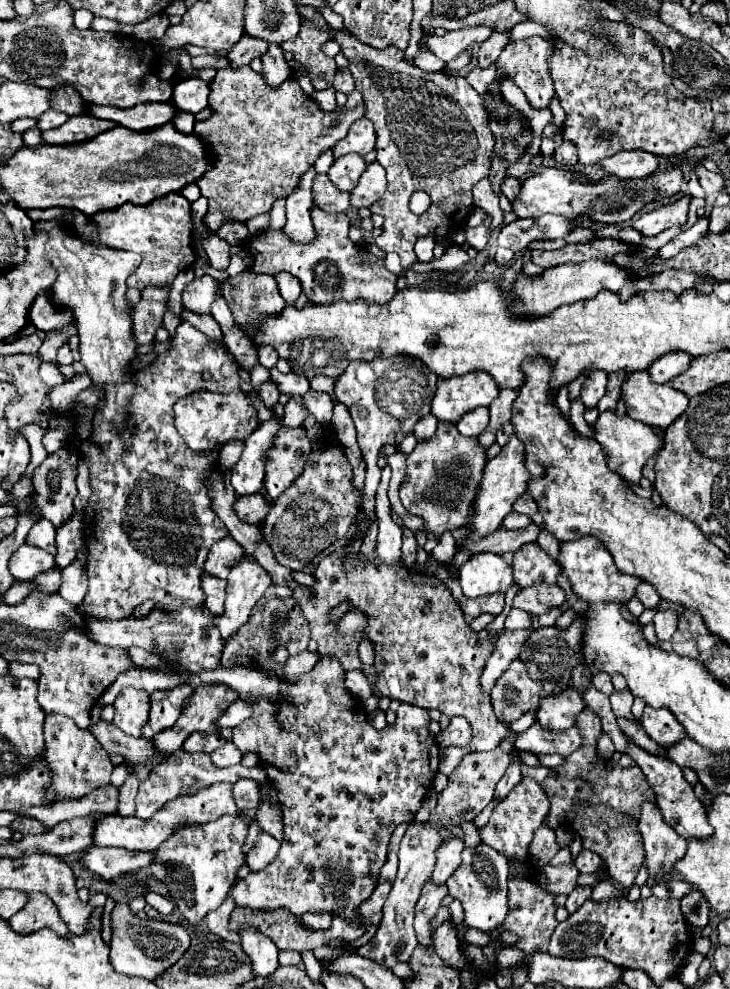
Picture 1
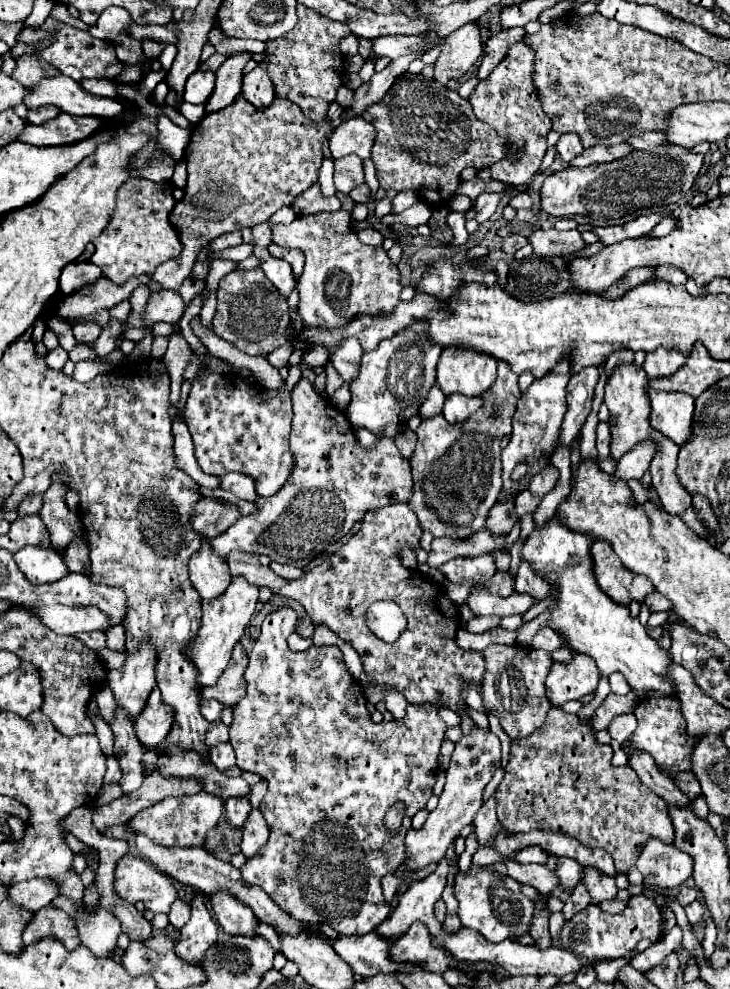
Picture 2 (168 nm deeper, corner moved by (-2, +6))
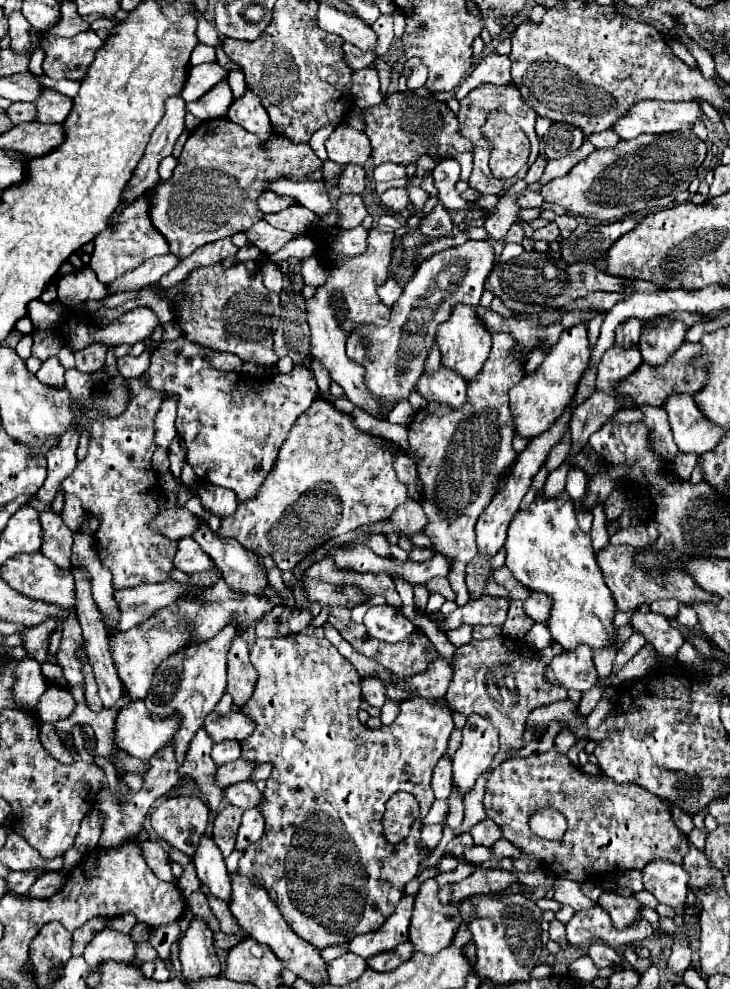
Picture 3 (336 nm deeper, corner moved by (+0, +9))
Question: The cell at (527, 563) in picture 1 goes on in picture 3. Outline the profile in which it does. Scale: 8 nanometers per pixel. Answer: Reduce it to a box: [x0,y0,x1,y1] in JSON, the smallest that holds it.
[523,590,551,624]

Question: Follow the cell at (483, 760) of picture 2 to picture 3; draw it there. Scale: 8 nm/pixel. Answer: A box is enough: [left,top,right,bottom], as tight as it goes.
[453,714,497,796]

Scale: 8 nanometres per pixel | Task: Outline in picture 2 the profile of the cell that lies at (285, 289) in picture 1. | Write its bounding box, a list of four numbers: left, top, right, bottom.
[253,245,295,297]

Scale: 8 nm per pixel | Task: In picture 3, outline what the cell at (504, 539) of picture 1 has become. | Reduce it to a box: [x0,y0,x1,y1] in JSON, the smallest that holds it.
[401,538,435,562]

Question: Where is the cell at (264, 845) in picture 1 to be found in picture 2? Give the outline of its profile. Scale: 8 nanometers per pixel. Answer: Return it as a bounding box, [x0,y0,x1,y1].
[241,809,269,857]

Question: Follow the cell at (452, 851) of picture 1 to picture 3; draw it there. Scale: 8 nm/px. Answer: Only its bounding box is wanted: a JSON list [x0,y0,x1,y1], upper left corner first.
[349,896,415,958]

